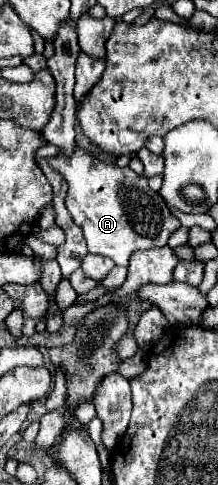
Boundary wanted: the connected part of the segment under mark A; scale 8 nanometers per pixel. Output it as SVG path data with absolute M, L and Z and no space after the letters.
M78 147L70 157L56 157L52 167L66 177L66 183L70 183L66 207L74 223L82 229L90 253L104 255L116 265L126 267L134 251L164 247L170 235L180 227L180 221L172 215L170 207L148 187L148 179L136 175L128 167L120 169L94 161Z

